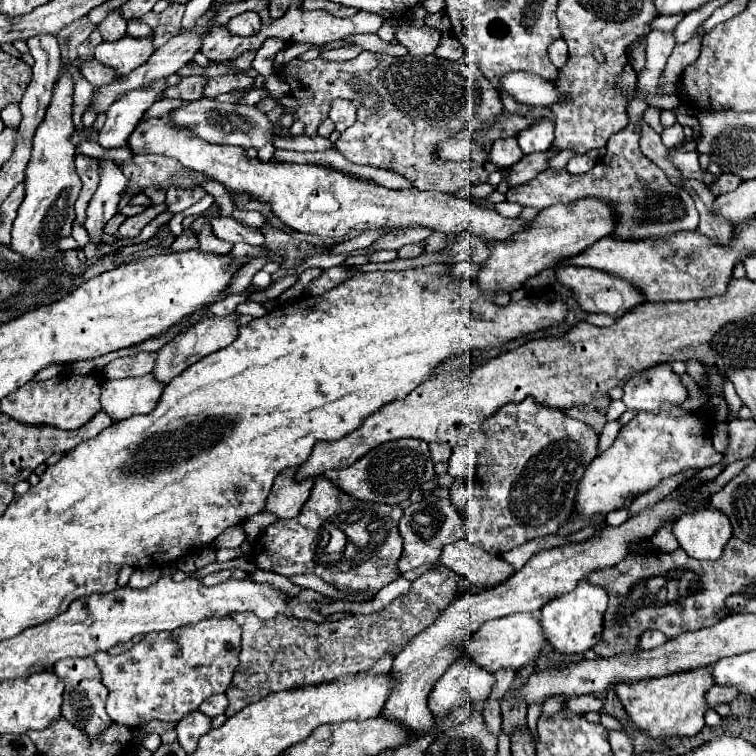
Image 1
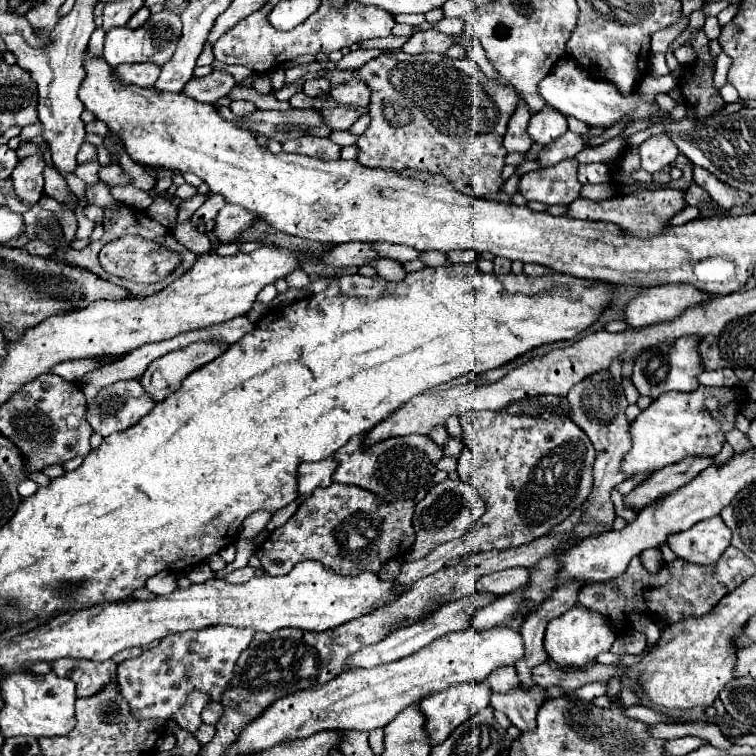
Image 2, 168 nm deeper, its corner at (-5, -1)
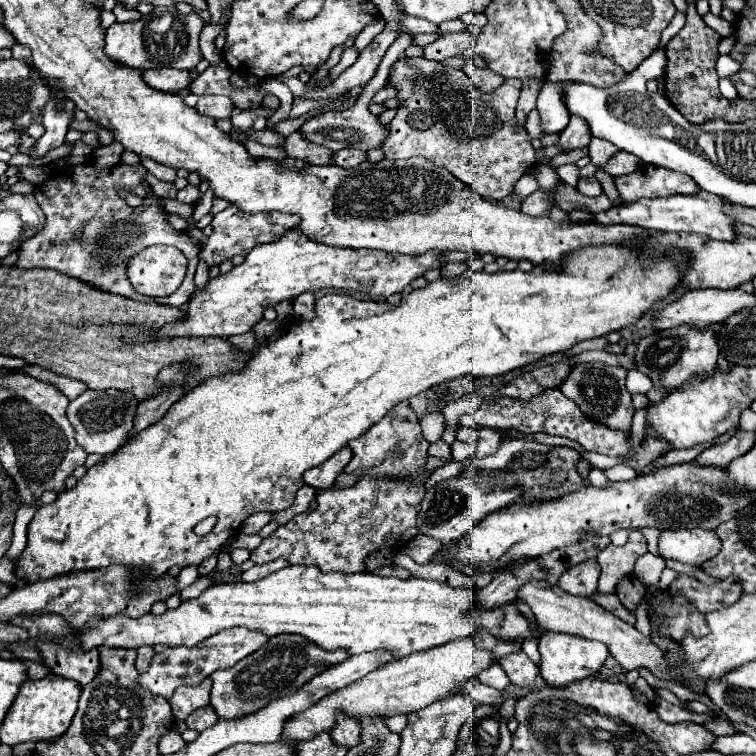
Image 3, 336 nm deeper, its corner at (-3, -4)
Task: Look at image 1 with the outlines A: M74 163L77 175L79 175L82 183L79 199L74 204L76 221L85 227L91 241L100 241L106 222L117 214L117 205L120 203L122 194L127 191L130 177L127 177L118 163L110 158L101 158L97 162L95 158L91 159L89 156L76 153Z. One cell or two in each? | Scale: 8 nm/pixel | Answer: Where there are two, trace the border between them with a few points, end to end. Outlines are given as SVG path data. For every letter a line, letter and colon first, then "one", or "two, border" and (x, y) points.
A: two, border (98, 162), (97, 186), (86, 205), (83, 224)

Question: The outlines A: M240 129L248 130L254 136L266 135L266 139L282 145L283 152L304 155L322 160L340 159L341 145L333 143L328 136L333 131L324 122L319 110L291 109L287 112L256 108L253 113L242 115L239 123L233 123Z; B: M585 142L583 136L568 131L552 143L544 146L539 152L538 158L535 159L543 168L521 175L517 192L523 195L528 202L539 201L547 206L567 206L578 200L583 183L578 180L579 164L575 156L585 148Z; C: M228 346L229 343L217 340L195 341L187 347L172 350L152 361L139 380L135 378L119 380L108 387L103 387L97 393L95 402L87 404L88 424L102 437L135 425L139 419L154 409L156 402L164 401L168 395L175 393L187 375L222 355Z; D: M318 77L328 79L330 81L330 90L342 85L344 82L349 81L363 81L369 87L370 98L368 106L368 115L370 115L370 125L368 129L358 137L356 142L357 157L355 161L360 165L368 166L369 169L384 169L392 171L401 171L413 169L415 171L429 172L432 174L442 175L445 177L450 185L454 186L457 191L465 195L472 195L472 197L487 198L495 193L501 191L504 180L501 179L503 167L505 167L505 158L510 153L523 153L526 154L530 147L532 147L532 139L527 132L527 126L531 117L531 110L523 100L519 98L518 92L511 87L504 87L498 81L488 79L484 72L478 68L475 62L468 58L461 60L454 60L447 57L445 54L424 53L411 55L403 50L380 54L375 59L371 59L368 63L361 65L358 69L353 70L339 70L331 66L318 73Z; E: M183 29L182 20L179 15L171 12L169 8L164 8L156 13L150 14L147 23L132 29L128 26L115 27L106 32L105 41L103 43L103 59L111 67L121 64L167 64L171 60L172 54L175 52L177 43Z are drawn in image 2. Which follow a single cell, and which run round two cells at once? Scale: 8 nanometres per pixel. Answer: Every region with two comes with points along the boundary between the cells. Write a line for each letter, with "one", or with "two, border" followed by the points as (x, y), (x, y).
A: two, border (327, 138), (307, 134), (291, 138), (281, 144)
B: two, border (574, 158), (564, 158), (552, 166), (543, 168)
C: two, border (139, 379), (143, 389), (155, 402)
D: two, border (520, 99), (507, 123), (502, 138), (502, 144), (507, 153)
E: one

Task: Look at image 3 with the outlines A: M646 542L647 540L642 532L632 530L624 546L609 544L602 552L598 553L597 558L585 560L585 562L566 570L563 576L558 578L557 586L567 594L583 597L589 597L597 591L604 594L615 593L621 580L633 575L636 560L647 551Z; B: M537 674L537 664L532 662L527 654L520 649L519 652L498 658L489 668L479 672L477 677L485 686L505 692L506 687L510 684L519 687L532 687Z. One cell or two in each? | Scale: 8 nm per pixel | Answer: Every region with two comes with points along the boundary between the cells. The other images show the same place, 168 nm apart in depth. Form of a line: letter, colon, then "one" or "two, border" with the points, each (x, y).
A: two, border (597, 558), (600, 566), (597, 590)
B: two, border (495, 662), (500, 666), (511, 683)

